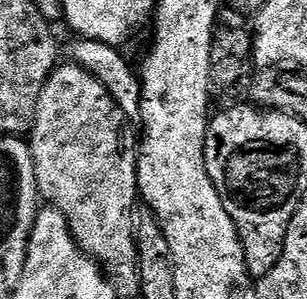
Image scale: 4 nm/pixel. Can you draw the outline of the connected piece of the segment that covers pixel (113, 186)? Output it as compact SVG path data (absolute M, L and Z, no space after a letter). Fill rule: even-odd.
M75 64L57 65L52 75L48 78L48 83L42 88L42 96L38 100L36 109L36 121L32 124L30 131L30 145L32 147L32 159L36 169L36 186L40 190L40 197L45 203L51 204L59 210L65 218L68 219L68 228L72 232L72 237L85 254L91 256L97 263L102 264L103 269L109 275L112 274L132 274L135 275L138 270L138 217L132 209L136 206L138 199L138 187L136 185L136 159L137 151L128 147L128 142L124 139L124 124L126 118L122 115L119 107L116 106L114 99L107 92L107 88L99 82L90 72L83 69L82 66Z

